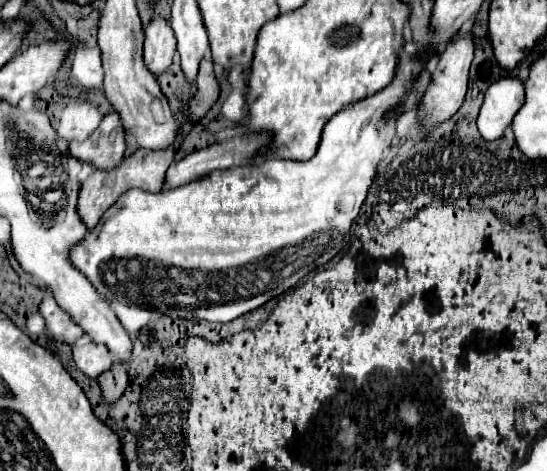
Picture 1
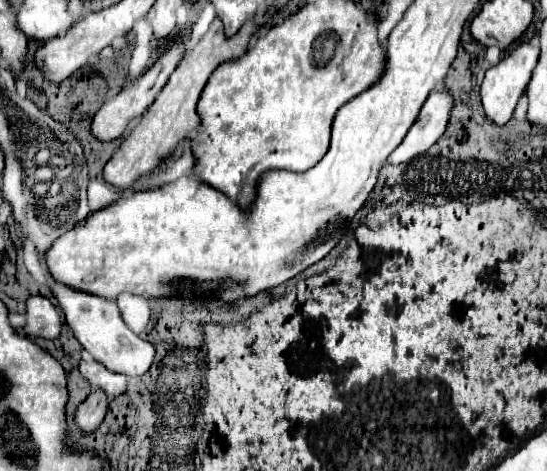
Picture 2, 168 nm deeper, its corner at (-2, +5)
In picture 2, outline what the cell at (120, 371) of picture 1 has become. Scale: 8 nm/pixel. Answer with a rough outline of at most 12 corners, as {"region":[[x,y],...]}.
{"region":[[94,389],[78,405],[74,421],[84,435],[98,429],[110,399]]}

